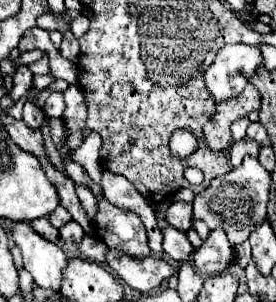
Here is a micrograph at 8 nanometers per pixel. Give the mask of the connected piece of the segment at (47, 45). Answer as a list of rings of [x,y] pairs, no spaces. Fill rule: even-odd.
[[[33,27],[31,31],[27,31],[27,33],[23,35],[23,39],[21,39],[21,43],[19,43],[19,49],[21,49],[21,53],[25,53],[25,51],[31,51],[31,49],[51,51],[51,49],[55,49],[55,47],[53,47],[47,31],[43,31],[43,29],[39,29],[39,27]]]

